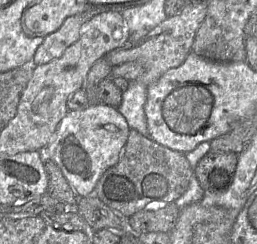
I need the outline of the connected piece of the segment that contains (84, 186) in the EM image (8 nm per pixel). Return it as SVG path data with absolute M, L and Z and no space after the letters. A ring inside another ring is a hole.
M102 103L84 110L68 111L61 120L45 155L59 167L78 198L94 194L100 177L120 159L129 135L129 125L116 107Z

